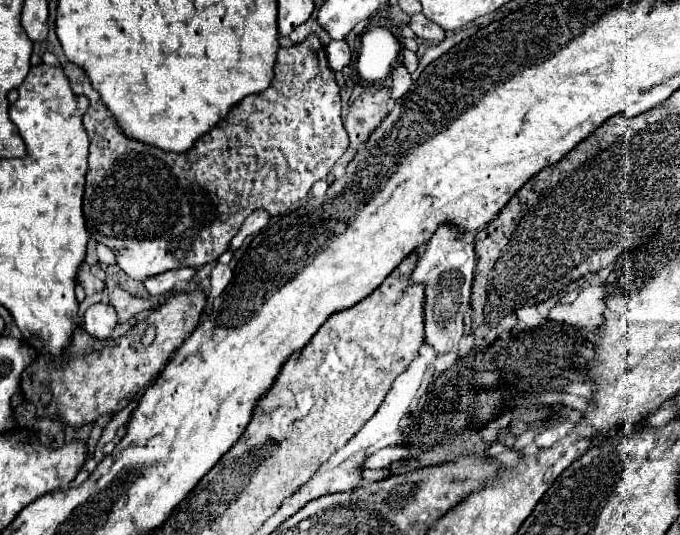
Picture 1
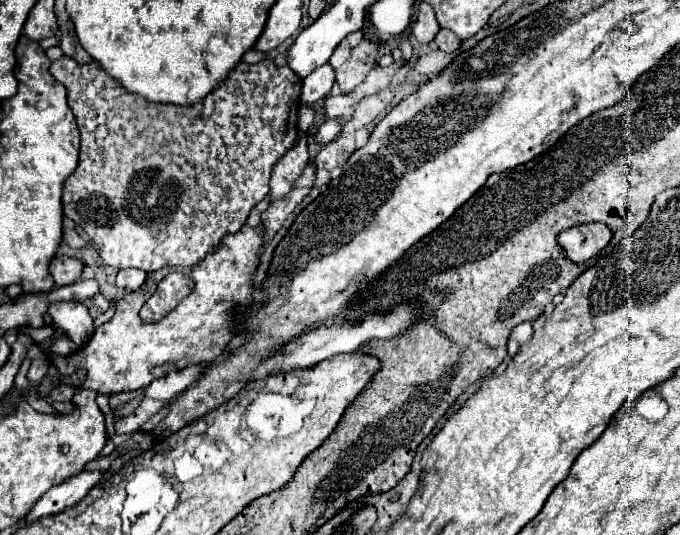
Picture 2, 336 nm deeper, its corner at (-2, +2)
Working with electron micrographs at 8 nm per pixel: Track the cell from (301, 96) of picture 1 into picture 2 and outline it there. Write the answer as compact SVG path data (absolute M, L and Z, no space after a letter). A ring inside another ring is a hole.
M62 57L50 65L50 73L66 87L68 91L68 105L76 117L78 129L80 129L80 159L74 173L64 181L62 187L62 207L64 215L70 217L76 225L80 225L88 237L92 239L94 249L102 257L102 261L110 267L124 269L124 267L136 267L146 273L158 271L162 267L194 267L200 263L228 233L238 233L240 227L246 223L250 209L264 199L264 195L270 191L270 171L274 163L296 143L296 119L298 119L298 107L290 103L300 103L300 87L302 79L290 71L288 67L276 67L272 59L264 59L256 65L238 63L236 69L228 73L228 77L210 91L202 101L194 105L170 105L170 103L152 103L144 97L126 91L112 79L96 61L90 65L80 65L70 57Z

